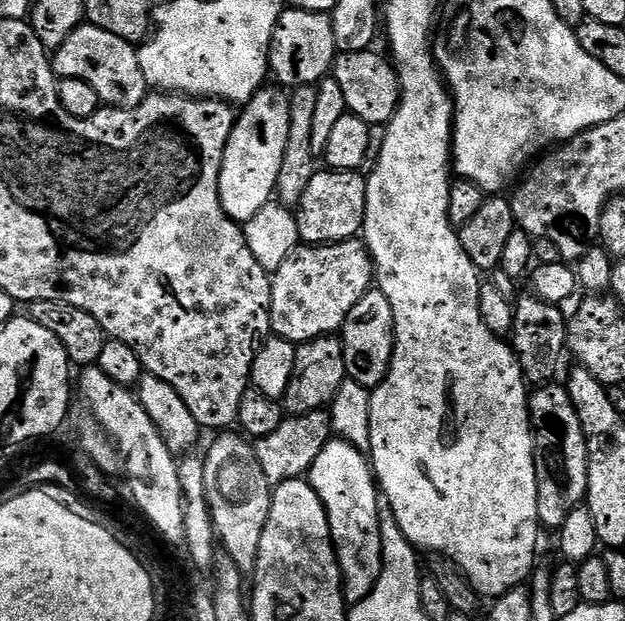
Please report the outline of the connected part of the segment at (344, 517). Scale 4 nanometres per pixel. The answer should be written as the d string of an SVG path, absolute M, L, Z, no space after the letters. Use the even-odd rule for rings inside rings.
M331 438L312 462L308 483L316 490L328 514L330 537L338 555L338 569L342 575L342 595L347 605L359 604L378 581L382 569L382 535L380 534L380 489L375 481L372 465L363 449L353 448L347 440Z

